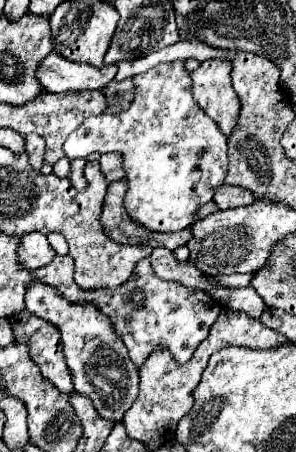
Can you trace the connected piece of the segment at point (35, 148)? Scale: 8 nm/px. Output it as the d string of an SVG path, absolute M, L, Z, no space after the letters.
M29 134L29 136L25 136L25 150L29 154L29 162L31 162L33 170L41 170L45 140L39 134Z

